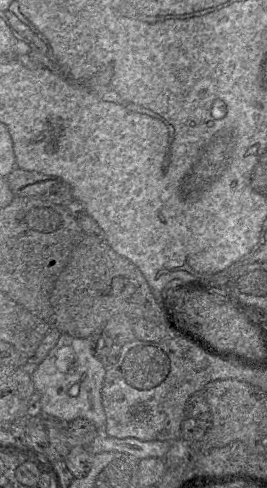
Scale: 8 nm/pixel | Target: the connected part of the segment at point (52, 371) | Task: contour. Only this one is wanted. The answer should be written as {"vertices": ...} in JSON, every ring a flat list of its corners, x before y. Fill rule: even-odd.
{"vertices":[[62,333,55,347,32,373,36,391,41,394,42,414,70,423,84,418,104,431,106,414,102,404,102,387,107,367,94,355,90,338,75,338]]}

